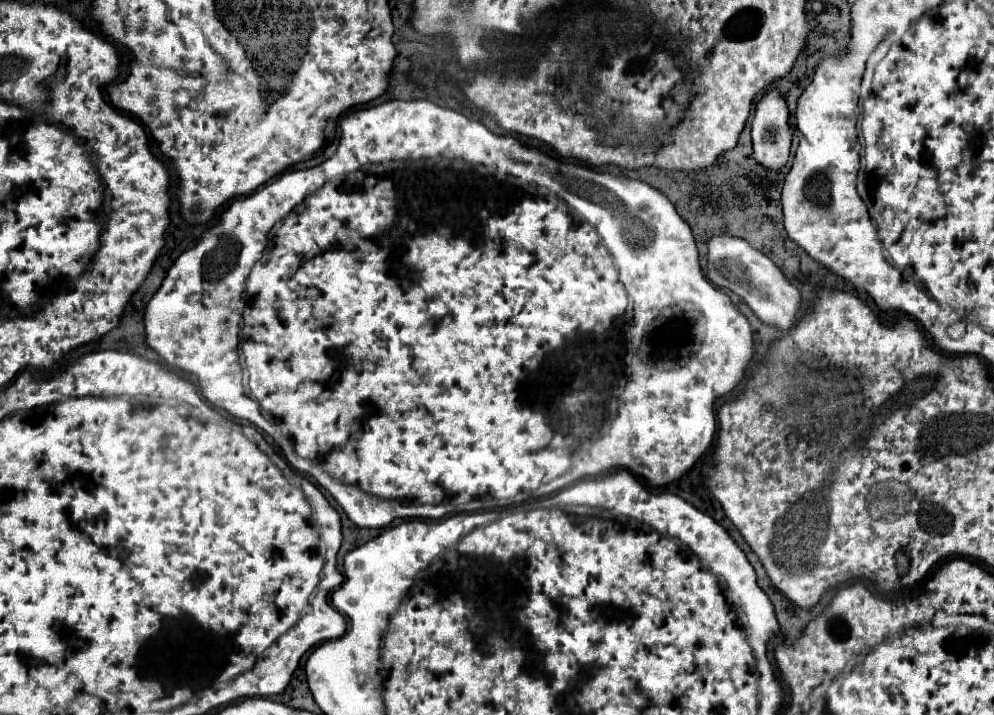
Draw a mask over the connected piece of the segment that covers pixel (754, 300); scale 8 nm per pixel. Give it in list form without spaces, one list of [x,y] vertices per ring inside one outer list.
[[[719,235],[709,239],[705,275],[717,287],[725,287],[737,293],[763,323],[779,327],[783,331],[795,325],[795,315],[801,303],[799,291],[785,279],[781,269],[767,255],[751,247],[745,239],[729,237],[729,235]]]

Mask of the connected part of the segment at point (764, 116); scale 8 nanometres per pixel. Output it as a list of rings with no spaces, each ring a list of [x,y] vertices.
[[[769,89],[757,103],[753,117],[755,159],[767,169],[777,171],[789,159],[793,129],[789,125],[787,97],[779,89]]]

